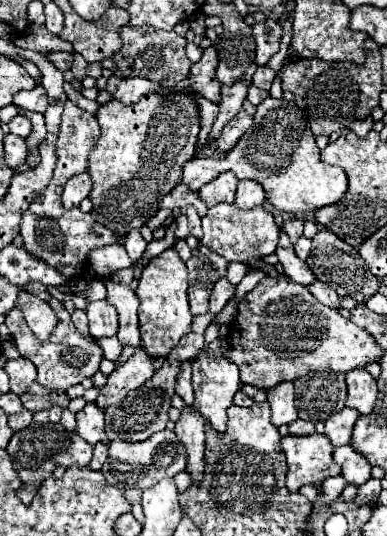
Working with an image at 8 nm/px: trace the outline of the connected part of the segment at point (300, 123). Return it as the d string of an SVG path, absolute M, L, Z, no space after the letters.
M265 98L253 114L253 126L223 158L193 158L183 168L183 184L199 190L205 182L213 182L217 174L231 170L239 180L255 180L265 188L267 200L281 212L313 212L335 204L347 192L347 176L339 166L327 166L319 158L315 136L309 130L309 118L295 102Z

